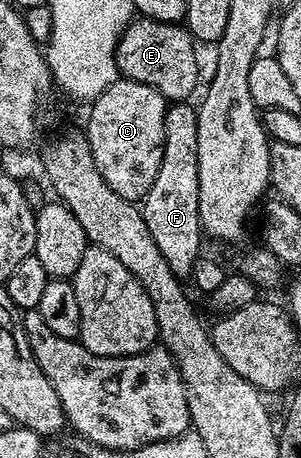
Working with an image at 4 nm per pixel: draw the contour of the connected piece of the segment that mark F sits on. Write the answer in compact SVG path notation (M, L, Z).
M173 102L165 109L165 149L159 174L145 195L141 213L176 276L189 278L198 256L202 255L203 229L199 218L199 162L197 161L197 108L189 102Z

